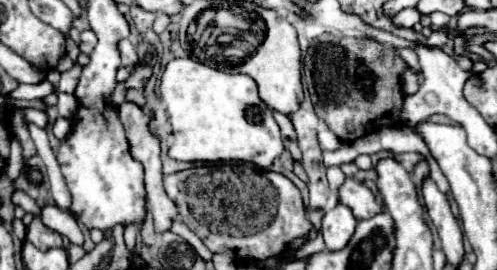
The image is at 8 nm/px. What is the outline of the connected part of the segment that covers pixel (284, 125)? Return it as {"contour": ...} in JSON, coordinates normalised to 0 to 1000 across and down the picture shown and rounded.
{"contour":[[[551,419],[551,441],[555,441],[555,456],[563,463],[567,500],[571,500],[575,515],[584,515],[584,522],[596,522],[596,485],[592,485],[592,470],[588,470],[588,448],[584,448],[575,426],[567,426],[567,419]]]}

